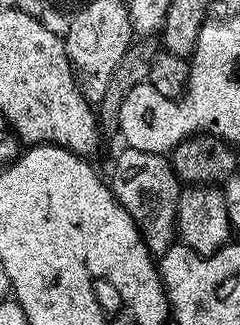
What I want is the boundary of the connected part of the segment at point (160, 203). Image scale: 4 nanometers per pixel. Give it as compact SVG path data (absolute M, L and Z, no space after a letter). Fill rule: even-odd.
M125 146L117 157L110 188L120 205L134 219L144 237L144 242L154 255L164 253L174 243L177 203L182 183L173 171L171 160L159 153L138 151Z

